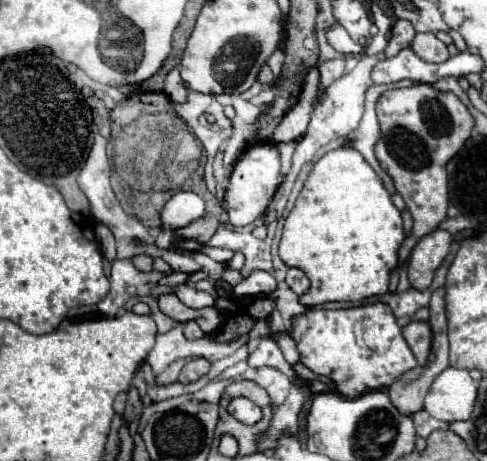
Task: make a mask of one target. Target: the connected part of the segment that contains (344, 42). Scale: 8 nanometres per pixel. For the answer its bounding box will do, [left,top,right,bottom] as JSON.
[326,26,364,54]

